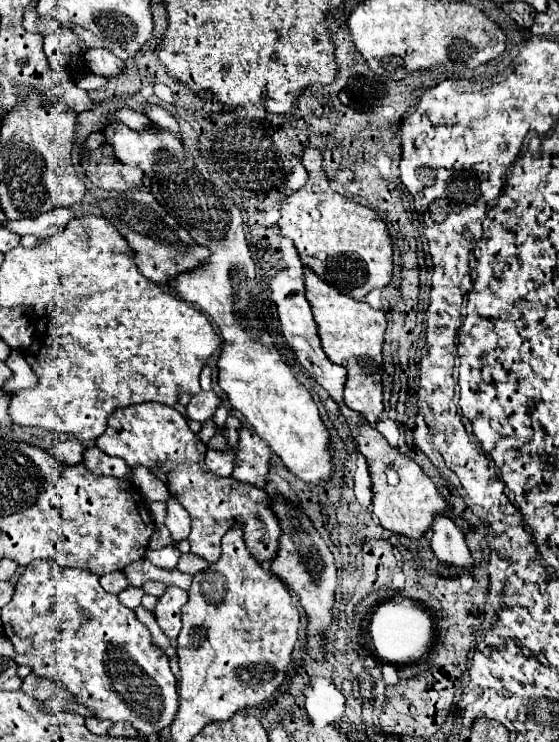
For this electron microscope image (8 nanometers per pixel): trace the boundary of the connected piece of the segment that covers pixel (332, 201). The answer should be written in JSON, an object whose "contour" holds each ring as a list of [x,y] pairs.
{"contour":[[[308,148],[302,156],[302,164],[310,178],[306,186],[292,192],[282,202],[282,218],[278,222],[282,236],[294,240],[304,266],[312,268],[324,282],[354,300],[362,300],[374,288],[388,286],[394,262],[386,222],[366,206],[330,188],[328,176],[322,172],[322,154],[318,150]]]}

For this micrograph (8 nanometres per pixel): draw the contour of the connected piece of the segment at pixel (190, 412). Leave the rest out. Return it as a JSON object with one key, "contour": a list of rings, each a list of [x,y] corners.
{"contour":[[[210,390],[210,392],[198,392],[192,396],[188,408],[186,408],[186,418],[190,420],[198,420],[198,422],[206,422],[208,418],[212,418],[214,410],[220,406],[220,398]]]}

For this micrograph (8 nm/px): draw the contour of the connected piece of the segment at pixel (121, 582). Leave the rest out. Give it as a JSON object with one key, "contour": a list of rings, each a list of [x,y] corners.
{"contour":[[[110,572],[110,574],[100,576],[100,584],[110,594],[120,594],[122,590],[126,590],[130,586],[128,578],[122,572]]]}

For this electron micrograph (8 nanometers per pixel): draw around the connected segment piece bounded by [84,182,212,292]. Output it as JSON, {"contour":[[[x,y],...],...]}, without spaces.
{"contour":[[[88,182],[88,190],[84,196],[84,214],[100,214],[108,218],[126,238],[132,242],[132,248],[136,250],[136,266],[140,266],[140,272],[154,282],[156,286],[164,290],[172,290],[172,280],[180,276],[180,272],[192,272],[196,270],[206,258],[210,258],[210,250],[188,234],[186,228],[174,220],[164,206],[156,202],[156,198],[148,192],[106,192]]]}

